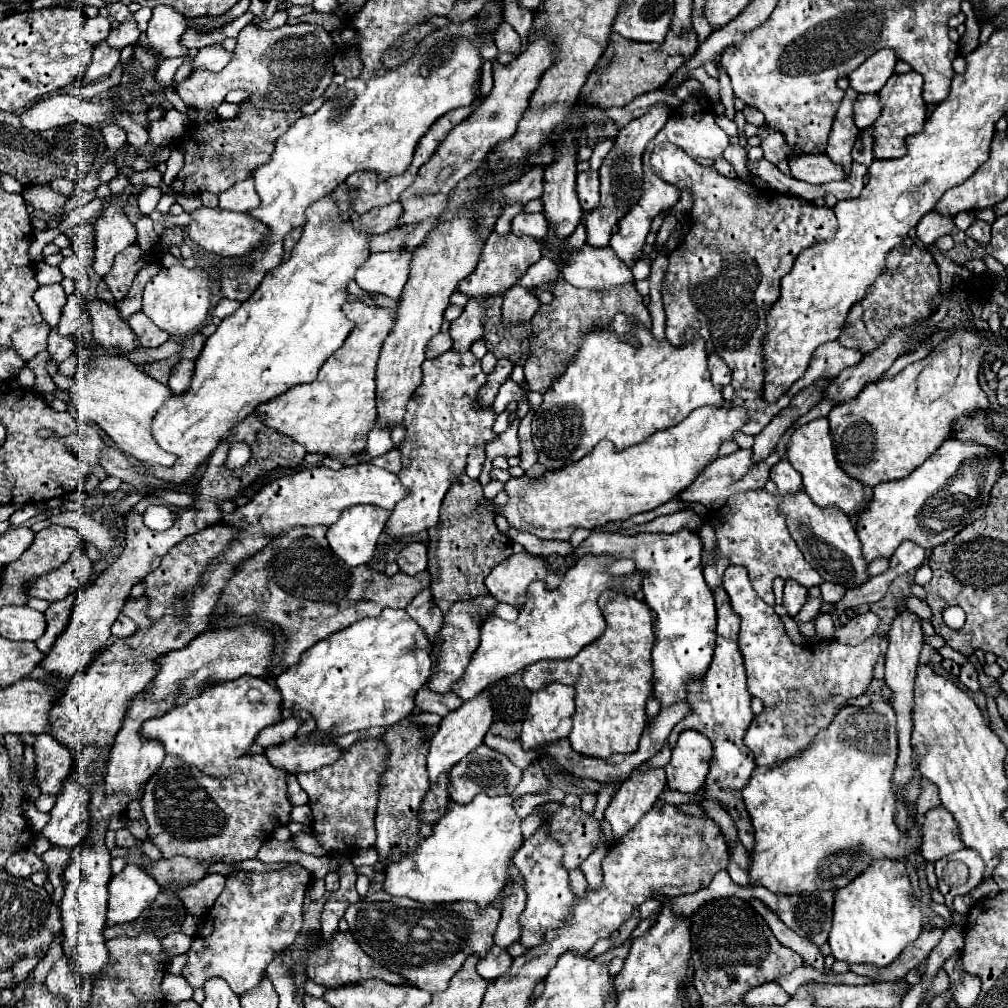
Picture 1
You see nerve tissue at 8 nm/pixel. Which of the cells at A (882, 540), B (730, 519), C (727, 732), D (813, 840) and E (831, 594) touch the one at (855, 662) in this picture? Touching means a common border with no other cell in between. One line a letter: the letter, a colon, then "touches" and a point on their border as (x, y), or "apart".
A: apart
B: touches (752, 584)
C: touches (737, 639)
D: touches (804, 746)
E: apart

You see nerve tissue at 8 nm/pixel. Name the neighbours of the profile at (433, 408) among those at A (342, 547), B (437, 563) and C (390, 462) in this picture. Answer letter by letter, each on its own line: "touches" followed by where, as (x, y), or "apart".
A: touches (387, 520)
B: touches (442, 501)
C: touches (401, 458)

